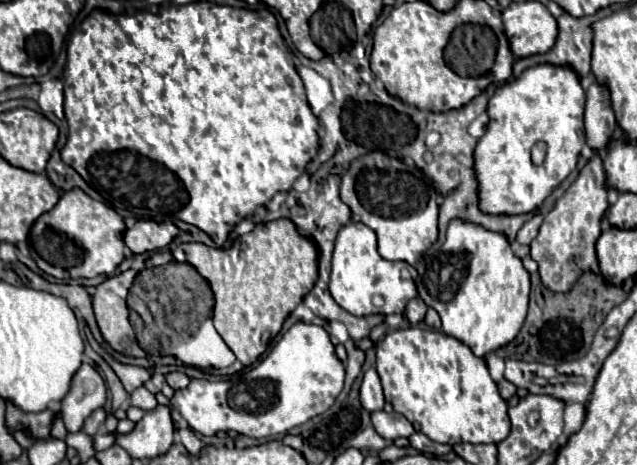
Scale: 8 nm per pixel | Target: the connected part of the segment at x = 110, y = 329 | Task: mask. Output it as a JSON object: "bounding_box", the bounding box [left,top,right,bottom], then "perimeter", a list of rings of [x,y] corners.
{"bounding_box":[93,269,149,358],"perimeter":[[[129,269],[97,285],[97,291],[93,295],[93,309],[105,339],[115,351],[131,357],[149,358],[137,345],[129,322],[127,297],[135,276],[136,272]]]}

